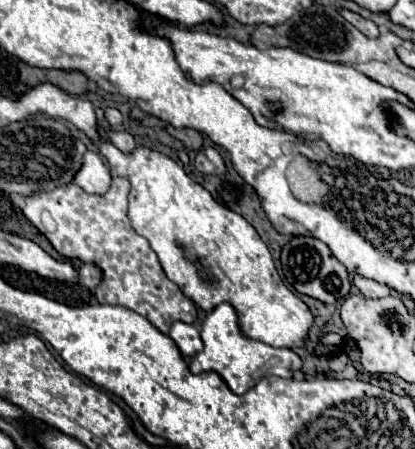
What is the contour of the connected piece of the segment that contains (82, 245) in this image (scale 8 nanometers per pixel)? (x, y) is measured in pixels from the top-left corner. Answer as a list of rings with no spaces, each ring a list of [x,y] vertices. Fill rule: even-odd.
[[[113,178],[109,192],[103,196],[87,194],[77,184],[61,186],[49,194],[33,194],[25,198],[23,214],[41,234],[47,236],[61,256],[91,262],[101,268],[103,280],[95,292],[99,304],[129,308],[145,316],[163,334],[167,334],[171,324],[177,320],[193,324],[197,318],[195,302],[165,276],[149,242],[131,228],[127,216],[127,194],[129,180],[125,178]]]

